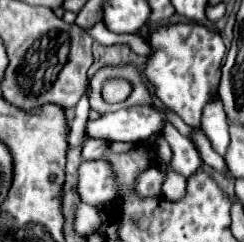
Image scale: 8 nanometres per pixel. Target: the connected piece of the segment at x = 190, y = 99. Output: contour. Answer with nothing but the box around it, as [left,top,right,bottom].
[145,23,227,127]

